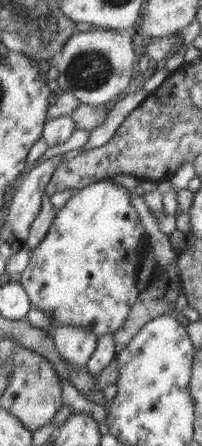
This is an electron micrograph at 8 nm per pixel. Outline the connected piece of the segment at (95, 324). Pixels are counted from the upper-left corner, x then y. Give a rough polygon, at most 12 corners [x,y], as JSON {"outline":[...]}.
{"outline":[[116,182],[75,190],[16,278],[34,308],[112,335],[149,238]]}

